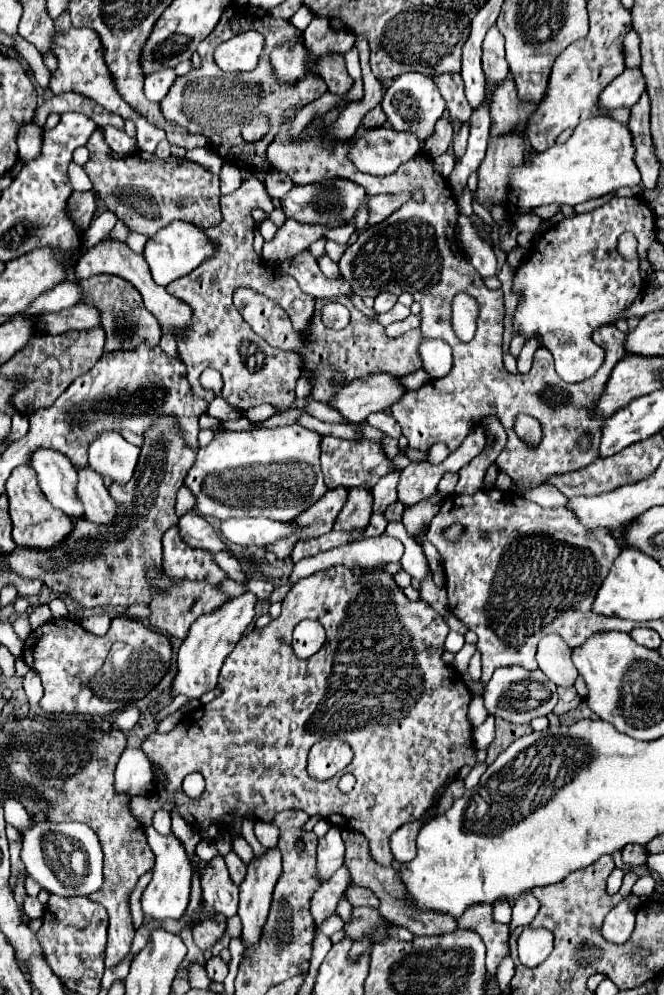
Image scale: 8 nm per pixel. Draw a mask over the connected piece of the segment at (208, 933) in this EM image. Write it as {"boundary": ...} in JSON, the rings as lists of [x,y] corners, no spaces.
{"boundary":[[[207,920],[207,922],[199,922],[193,928],[193,940],[199,946],[201,952],[211,952],[213,946],[223,938],[225,934],[225,924],[217,924],[215,920]]]}

